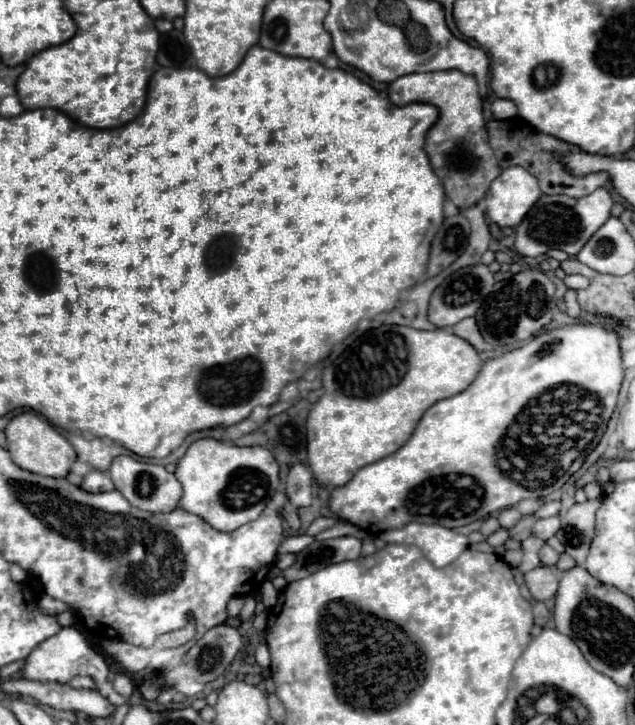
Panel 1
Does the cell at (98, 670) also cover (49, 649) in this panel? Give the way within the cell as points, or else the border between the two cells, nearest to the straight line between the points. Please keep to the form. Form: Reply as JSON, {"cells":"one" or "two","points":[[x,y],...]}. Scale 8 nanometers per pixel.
{"cells":"one","points":[[98,664],[82,651]]}

